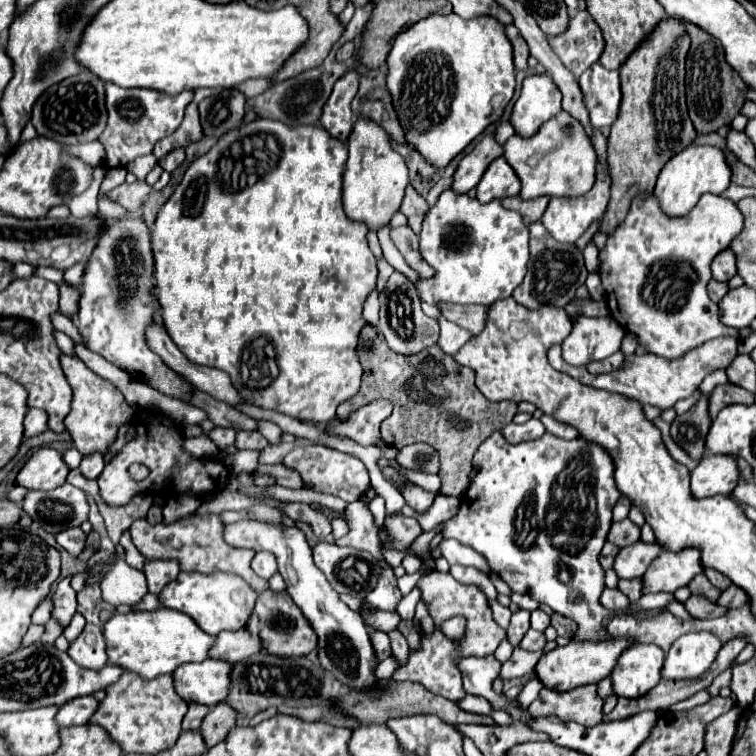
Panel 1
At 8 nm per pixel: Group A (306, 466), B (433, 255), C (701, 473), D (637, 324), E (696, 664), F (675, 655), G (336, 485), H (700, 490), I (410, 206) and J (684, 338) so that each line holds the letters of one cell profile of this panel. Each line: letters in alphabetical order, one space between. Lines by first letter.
A G
B
C H
D J
E F
I

